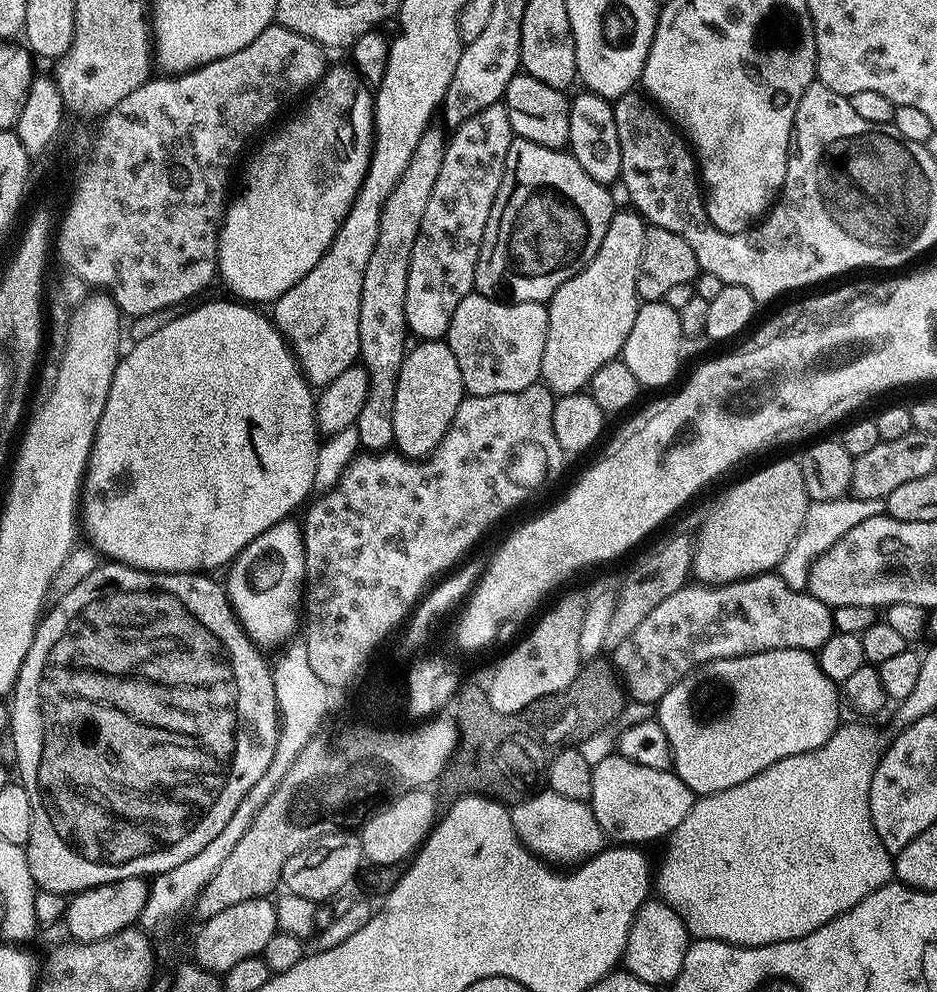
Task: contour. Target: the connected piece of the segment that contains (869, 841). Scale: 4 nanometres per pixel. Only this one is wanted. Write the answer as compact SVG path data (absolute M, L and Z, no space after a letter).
M841 723L826 743L818 750L810 750L806 754L794 754L790 758L782 758L766 770L754 774L746 782L738 786L730 786L730 790L715 792L709 796L701 796L695 801L686 814L686 818L667 837L668 849L660 860L660 869L654 872L654 888L660 891L659 899L678 910L687 925L689 933L698 940L721 940L727 944L737 944L743 948L766 946L774 942L790 942L794 938L803 938L818 926L826 926L834 918L838 918L846 910L858 906L862 898L889 883L894 876L893 853L882 846L878 834L874 830L874 822L870 818L870 782L879 760L880 736L872 728L864 724Z

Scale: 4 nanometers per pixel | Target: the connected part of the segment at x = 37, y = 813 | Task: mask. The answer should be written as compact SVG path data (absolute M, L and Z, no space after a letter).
M115 562L101 563L99 568L94 570L94 574L86 574L70 594L66 594L61 600L55 601L43 613L42 619L36 626L36 633L30 642L30 650L22 662L22 670L18 670L16 684L10 693L10 733L12 739L10 744L15 749L14 766L20 771L19 783L24 785L26 794L30 794L30 810L34 810L34 822L30 822L30 838L26 849L30 874L36 883L37 889L46 892L59 892L63 894L75 894L85 892L88 888L97 888L110 882L118 882L122 878L134 878L143 876L153 878L162 871L168 871L174 866L181 865L188 858L193 858L220 830L226 822L230 821L230 816L234 814L238 804L245 797L254 782L265 774L266 768L270 765L270 760L274 758L275 743L278 740L280 721L277 715L275 702L274 682L272 681L272 668L269 661L264 661L265 653L258 645L244 633L244 628L236 619L236 611L232 608L232 603L228 597L228 589L223 583L220 584L208 574L198 572L147 572L141 568L132 568L129 564L117 564Z

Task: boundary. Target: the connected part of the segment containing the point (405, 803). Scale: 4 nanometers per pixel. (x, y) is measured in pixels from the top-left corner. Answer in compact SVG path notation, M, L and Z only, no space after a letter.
M415 788L413 792L403 792L400 796L391 797L359 825L358 835L364 860L369 865L403 865L428 839L429 832L438 820L436 807L438 801L428 788Z

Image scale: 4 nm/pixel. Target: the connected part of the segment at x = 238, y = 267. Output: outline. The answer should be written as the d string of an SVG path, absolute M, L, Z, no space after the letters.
M333 63L328 71L324 73L324 77L320 80L320 83L312 89L310 95L303 101L303 104L305 103L304 109L301 112L294 113L285 124L277 123L259 141L259 144L261 143L260 149L252 157L250 157L251 155L247 157L247 160L249 159L248 165L246 165L247 160L243 165L243 168L245 167L244 189L237 196L235 193L225 207L224 220L220 224L218 254L216 255L216 267L219 279L221 281L224 279L225 286L232 291L229 293L241 302L247 302L253 306L271 305L282 294L286 294L286 290L290 290L290 286L294 286L294 282L306 278L306 274L310 274L310 270L314 270L314 266L318 266L318 258L322 258L322 254L326 254L326 250L330 246L334 234L338 234L338 226L342 226L342 222L346 218L346 214L350 210L350 206L354 202L354 198L364 181L364 174L368 169L368 162L372 157L372 142L374 139L372 134L374 130L372 101L374 99L374 92L365 81L360 79L360 74L355 68L349 66L347 63L344 64Z

